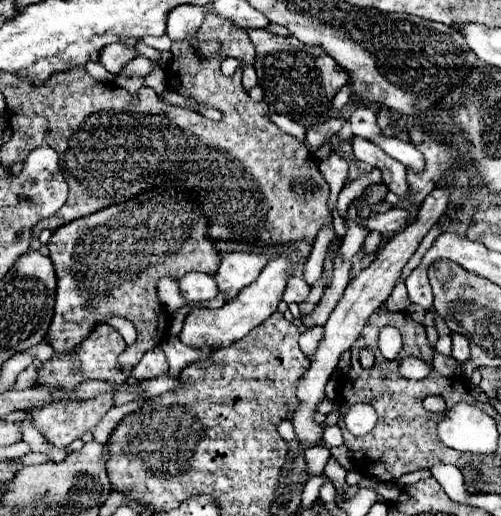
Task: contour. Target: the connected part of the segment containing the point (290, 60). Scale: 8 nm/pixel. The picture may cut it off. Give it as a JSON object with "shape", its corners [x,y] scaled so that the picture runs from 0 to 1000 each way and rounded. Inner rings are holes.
{"shape":[[[495,56],[495,68],[511,91],[507,134],[515,141],[515,165],[527,172],[527,196],[539,215],[579,227],[583,234],[603,234],[611,227],[651,223],[663,207],[663,192],[679,169],[695,161],[695,141],[671,126],[635,91],[615,91],[591,72],[559,72],[531,56]]]}

